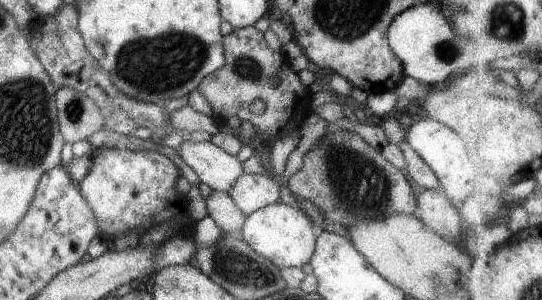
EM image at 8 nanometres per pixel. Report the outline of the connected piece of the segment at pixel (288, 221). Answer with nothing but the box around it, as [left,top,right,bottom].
[240,202,318,268]

